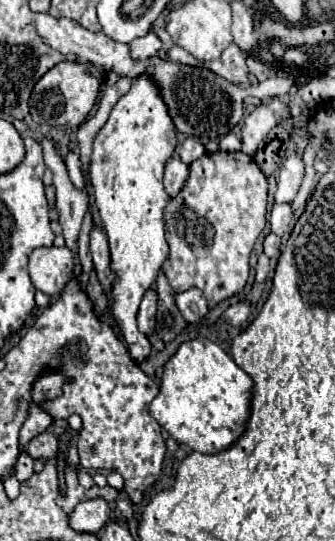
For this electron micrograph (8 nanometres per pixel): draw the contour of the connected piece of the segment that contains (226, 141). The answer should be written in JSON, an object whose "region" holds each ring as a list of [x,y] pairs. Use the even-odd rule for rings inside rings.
{"region":[[[227,134],[223,140],[221,140],[221,150],[225,150],[225,152],[237,152],[237,150],[241,150],[241,140],[235,136],[235,134]]]}

